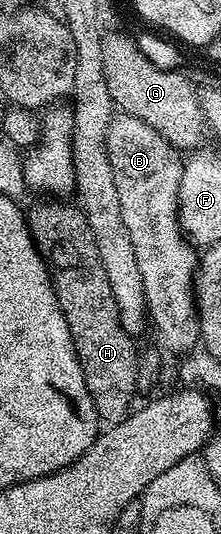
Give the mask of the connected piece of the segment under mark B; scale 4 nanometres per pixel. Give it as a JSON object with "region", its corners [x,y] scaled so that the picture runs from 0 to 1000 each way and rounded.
{"region":[[[579,215],[516,217],[475,273],[520,328],[520,350],[538,358],[557,418],[593,440],[611,485],[629,485],[688,607],[710,607],[756,652],[814,665],[851,663],[900,646],[882,554],[900,474],[824,436],[819,414],[801,406],[824,288],[769,264],[738,260],[719,245],[647,230],[647,223]]]}

